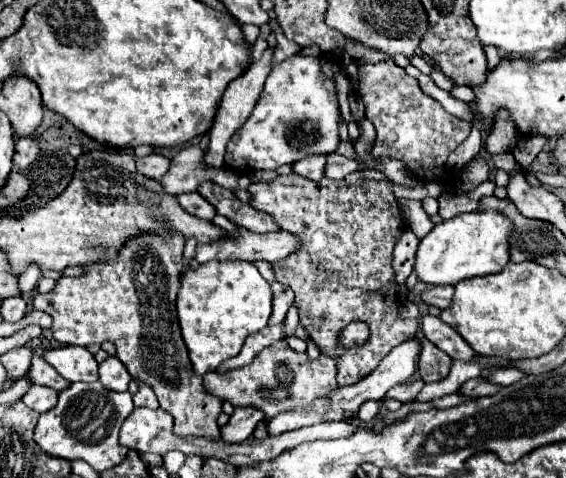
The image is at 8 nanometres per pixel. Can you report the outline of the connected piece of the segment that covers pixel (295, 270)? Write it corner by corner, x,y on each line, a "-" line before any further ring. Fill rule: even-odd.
290,174
290,176
278,176
272,182
250,184
248,192
252,194
250,204
256,210
270,214
282,230
298,234
304,242
296,254
290,254
286,260
274,264
276,280
282,284
288,284
294,290
296,304
300,306
300,322
310,332
320,352
336,356
340,388
348,384
356,384
356,380
362,380
364,376
368,376
394,346
418,334
420,320
416,318
408,320
398,314
398,300
396,300
398,284
392,278
390,264
392,264
394,244
398,242
406,224
402,220
396,196
388,184
364,182
360,186
348,186
346,182
336,182
329,178
312,182
312,180
306,180
304,176
-
354,320
368,322
372,330
370,340
364,346
354,346
350,350
338,348
338,332

